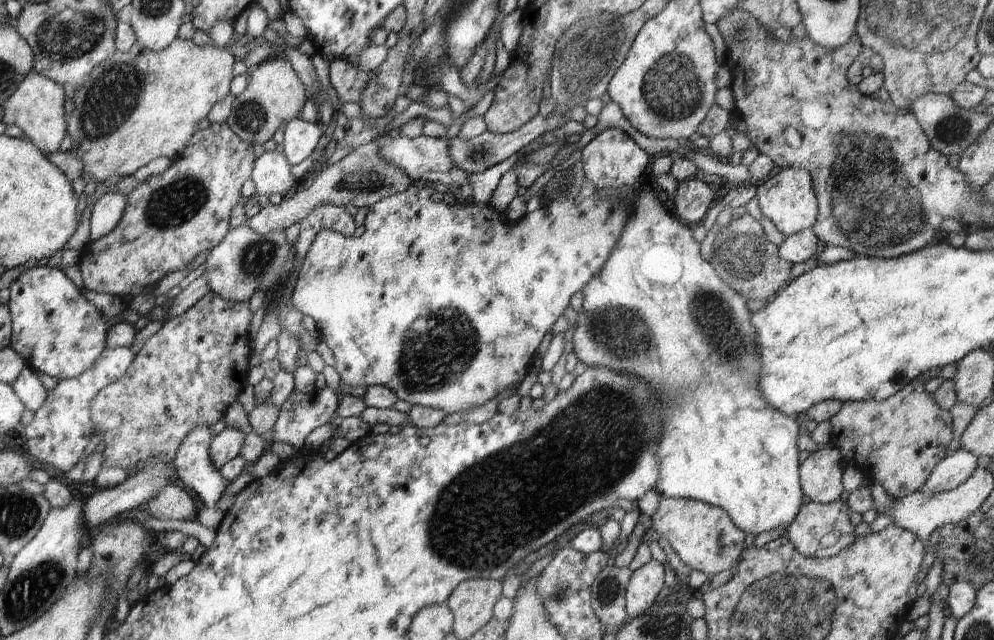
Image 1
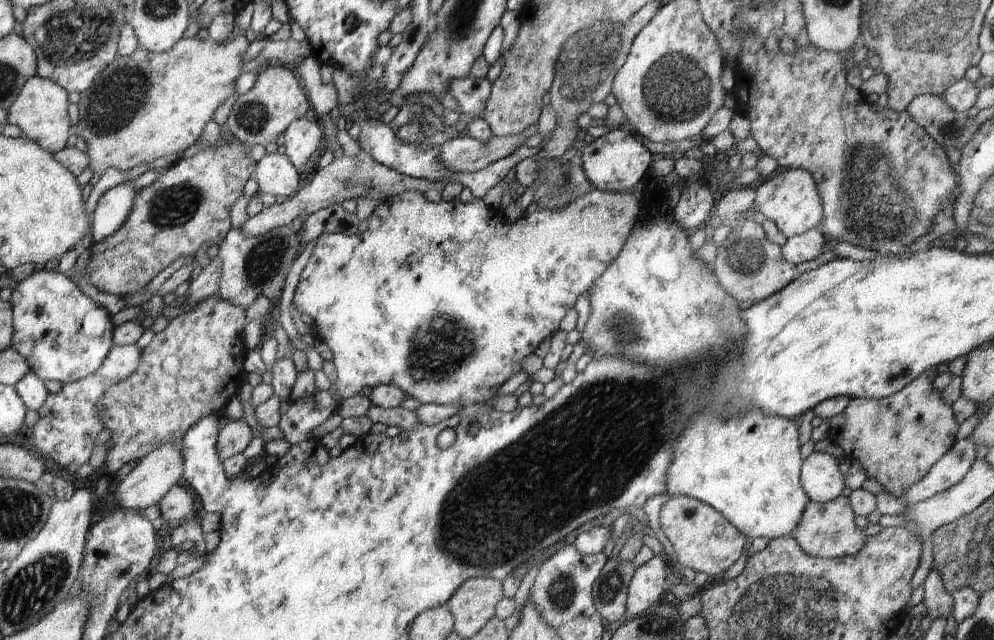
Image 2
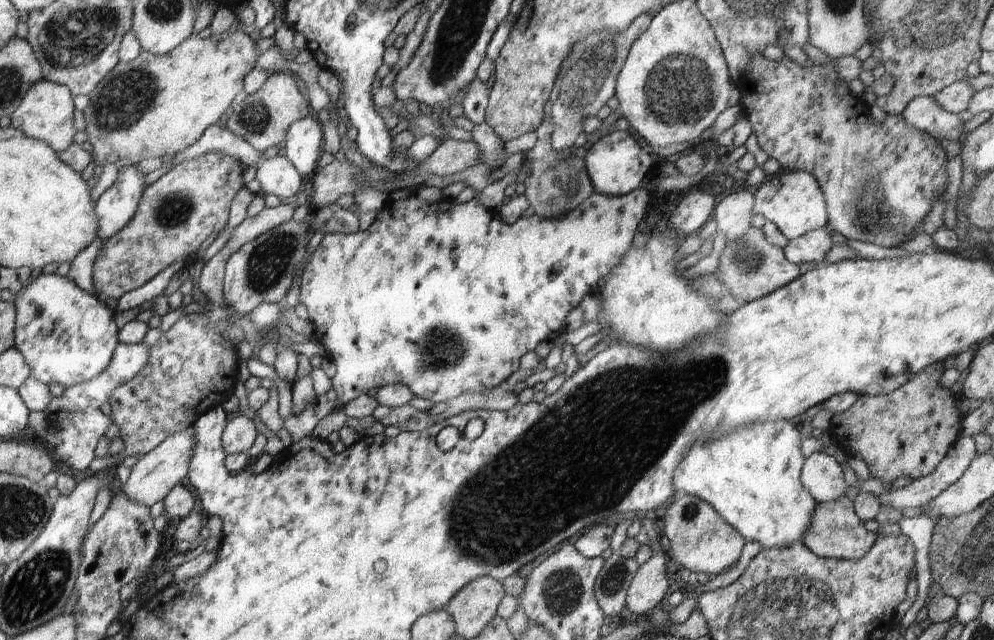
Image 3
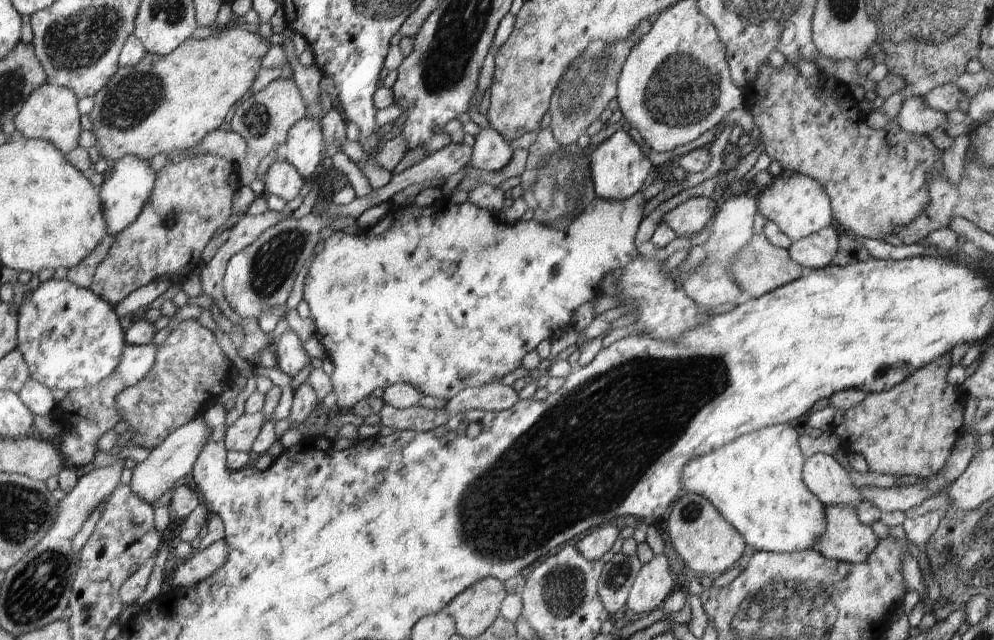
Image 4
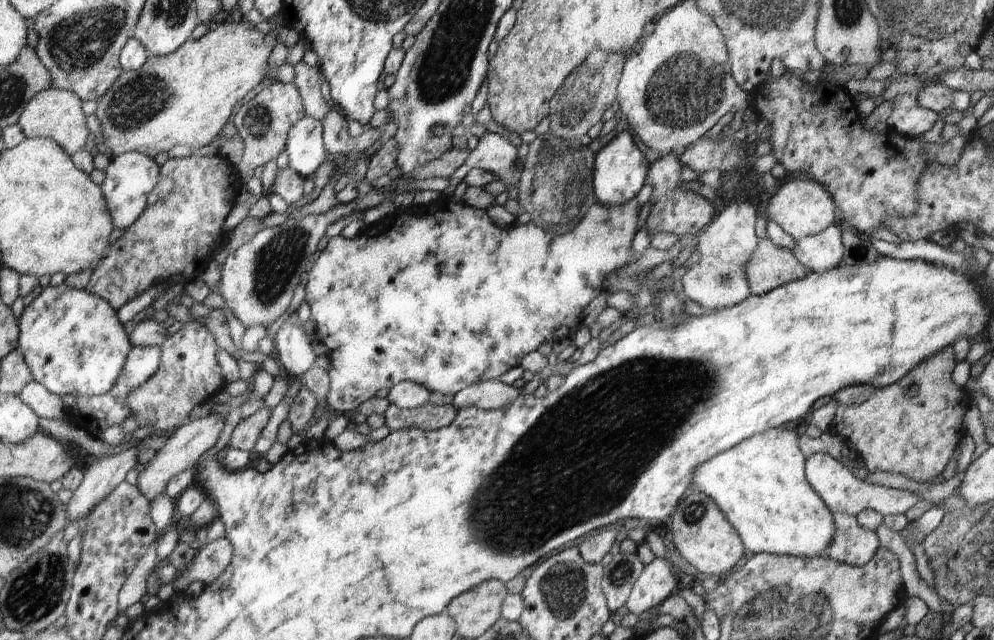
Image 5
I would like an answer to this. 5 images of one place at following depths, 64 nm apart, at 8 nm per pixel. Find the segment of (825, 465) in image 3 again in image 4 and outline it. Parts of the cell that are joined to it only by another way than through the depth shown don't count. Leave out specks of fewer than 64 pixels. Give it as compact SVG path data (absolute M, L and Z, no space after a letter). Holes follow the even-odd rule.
M964 430L954 443L951 455L942 467L942 470L933 477L927 479L913 480L906 486L897 486L885 489L884 487L855 487L850 481L848 472L845 471L832 455L825 453L815 453L805 459L803 464L802 480L805 482L808 490L824 505L848 505L851 509L857 507L860 501L870 501L882 512L894 512L894 510L905 511L912 506L920 506L927 498L937 496L941 490L944 490L948 484L952 484L960 478L960 475L966 470L970 461L976 453L976 440L974 435L968 430Z

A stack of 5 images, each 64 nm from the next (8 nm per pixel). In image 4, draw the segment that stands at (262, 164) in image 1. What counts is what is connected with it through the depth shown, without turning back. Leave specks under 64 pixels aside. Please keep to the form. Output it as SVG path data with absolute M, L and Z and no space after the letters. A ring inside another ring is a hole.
M274 160L263 178L265 194L282 198L288 202L298 196L304 186L303 176L288 161Z

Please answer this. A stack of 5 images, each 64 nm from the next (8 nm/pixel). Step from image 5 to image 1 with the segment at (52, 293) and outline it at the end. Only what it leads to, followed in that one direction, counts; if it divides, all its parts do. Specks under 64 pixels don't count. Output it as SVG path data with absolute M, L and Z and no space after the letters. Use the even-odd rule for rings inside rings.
M45 265L43 267L33 267L27 271L22 271L16 280L11 282L10 285L10 309L11 309L11 330L13 335L11 336L10 346L23 358L25 358L26 364L32 367L36 372L43 372L48 376L54 376L54 378L74 378L79 374L82 374L87 368L90 368L94 362L97 361L99 354L106 348L105 338L106 331L111 325L108 323L108 319L104 317L103 313L96 308L96 305L92 301L88 301L86 297L78 290L76 285L72 283L70 279L64 274L63 271L53 268L52 266Z

